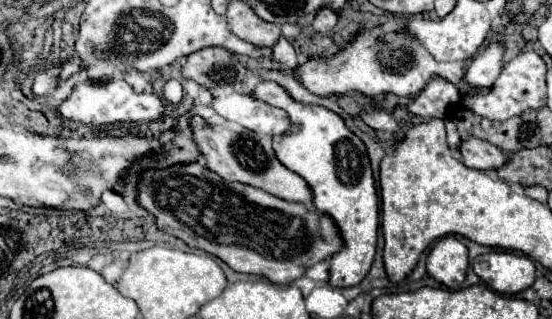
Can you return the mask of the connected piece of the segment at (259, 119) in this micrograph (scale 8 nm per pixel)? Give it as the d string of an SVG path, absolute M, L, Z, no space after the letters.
M233 93L225 97L215 97L213 109L221 117L235 121L249 131L271 135L271 137L283 135L291 127L289 115L283 109L273 107L261 99L255 99L253 95Z

